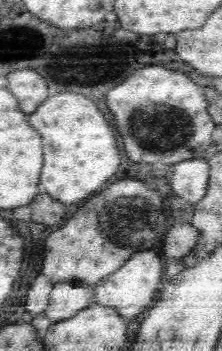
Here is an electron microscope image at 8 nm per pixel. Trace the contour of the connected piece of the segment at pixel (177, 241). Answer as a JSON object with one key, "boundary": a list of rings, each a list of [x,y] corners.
{"boundary":[[[176,221],[165,232],[162,239],[164,255],[170,257],[170,261],[176,261],[184,255],[190,255],[196,247],[199,231],[190,223]]]}

